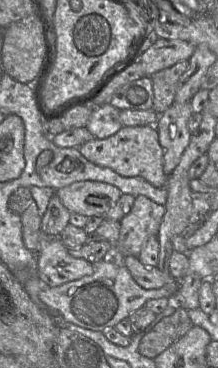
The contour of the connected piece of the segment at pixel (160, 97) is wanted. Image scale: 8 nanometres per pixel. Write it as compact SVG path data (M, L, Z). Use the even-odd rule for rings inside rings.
M180 61L172 67L160 70L150 76L153 85L152 109L159 115L175 102L177 82L188 66L188 61Z

